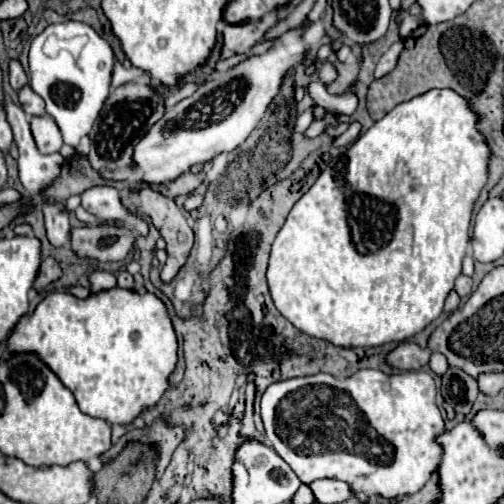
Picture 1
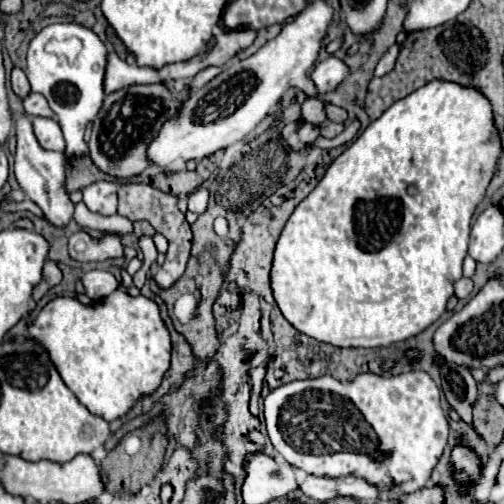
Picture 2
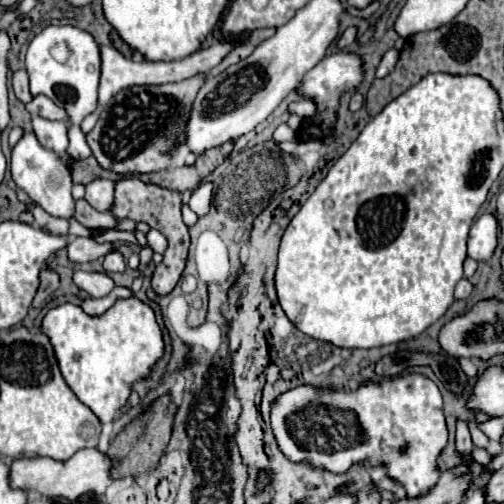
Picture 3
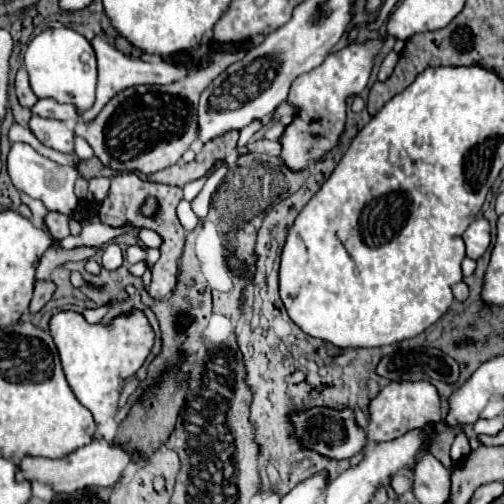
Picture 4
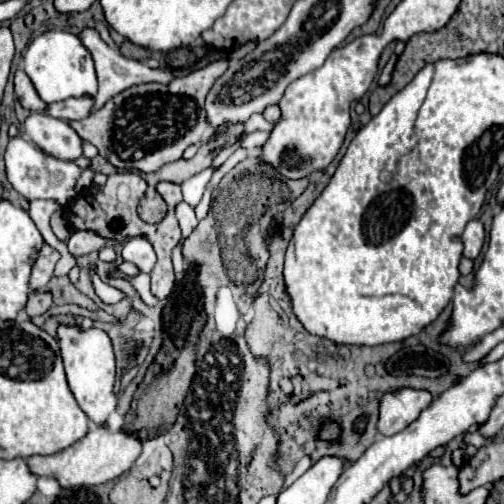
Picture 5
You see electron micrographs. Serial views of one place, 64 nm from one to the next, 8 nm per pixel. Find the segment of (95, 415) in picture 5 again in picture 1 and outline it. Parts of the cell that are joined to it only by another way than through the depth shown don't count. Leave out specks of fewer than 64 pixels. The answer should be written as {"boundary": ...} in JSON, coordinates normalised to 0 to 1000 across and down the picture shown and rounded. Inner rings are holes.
{"boundary":[[[222,571],[222,575],[202,575],[202,579],[190,579],[190,583],[179,583],[175,591],[159,595],[159,591],[151,591],[135,579],[103,579],[67,611],[63,623],[52,623],[36,635],[36,643],[28,647],[28,655],[20,659],[20,667],[12,675],[8,706],[20,706],[24,698],[67,698],[71,706],[79,706],[79,714],[87,714],[87,722],[95,722],[95,730],[119,750],[119,758],[147,782],[147,790],[151,790],[151,798],[155,798],[155,806],[167,821],[175,821],[183,829],[210,833],[214,841],[258,841],[274,821],[306,810],[317,798],[317,790],[325,786],[325,778],[333,774],[337,742],[349,734],[349,722],[353,722],[353,667],[345,659],[345,647],[341,647],[329,603],[310,583],[286,583],[282,587],[266,575]]]}

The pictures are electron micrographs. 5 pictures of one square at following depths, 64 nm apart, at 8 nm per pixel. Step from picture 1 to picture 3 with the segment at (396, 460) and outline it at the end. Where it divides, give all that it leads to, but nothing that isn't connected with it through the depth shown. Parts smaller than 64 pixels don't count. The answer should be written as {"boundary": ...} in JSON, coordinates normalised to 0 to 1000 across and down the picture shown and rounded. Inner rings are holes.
{"boundary":[[[808,740],[800,746],[786,746],[786,750],[770,750],[770,754],[758,754],[758,758],[742,758],[742,754],[722,754],[706,774],[687,774],[687,770],[639,770],[639,766],[619,766],[619,762],[599,762],[599,766],[587,766],[587,770],[575,770],[571,778],[560,778],[548,794],[540,794],[540,806],[536,806],[536,841],[540,841],[540,861],[552,877],[552,889],[556,897],[575,913],[575,917],[603,917],[619,929],[639,929],[647,937],[659,937],[659,940],[687,940],[694,933],[698,921],[734,921],[734,929],[742,933],[762,933],[762,940],[778,952],[786,952],[810,984],[833,984],[833,980],[845,980],[869,952],[873,937],[865,929],[865,909],[873,901],[873,881],[885,881],[889,877],[889,849],[885,849],[885,833],[881,833],[881,817],[877,817],[877,786],[873,786],[873,774],[869,766],[845,750],[841,742]]]}

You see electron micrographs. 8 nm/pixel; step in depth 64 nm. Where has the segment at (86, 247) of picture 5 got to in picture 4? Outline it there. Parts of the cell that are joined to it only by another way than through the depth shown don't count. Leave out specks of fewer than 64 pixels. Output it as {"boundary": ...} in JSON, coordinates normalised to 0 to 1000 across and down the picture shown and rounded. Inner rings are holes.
{"boundary":[[[183,437],[183,440],[167,440],[159,468],[135,468],[119,480],[119,488],[131,496],[147,488],[210,488],[210,480],[218,480],[222,472],[266,456],[270,452],[262,452],[262,444],[246,444],[246,452],[214,452],[214,444],[198,437]]]}

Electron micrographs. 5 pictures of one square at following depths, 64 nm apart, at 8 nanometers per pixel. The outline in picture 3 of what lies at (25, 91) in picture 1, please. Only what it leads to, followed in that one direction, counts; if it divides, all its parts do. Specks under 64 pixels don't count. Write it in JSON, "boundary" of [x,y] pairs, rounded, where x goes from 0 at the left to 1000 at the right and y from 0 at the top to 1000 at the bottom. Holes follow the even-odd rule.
{"boundary":[[[83,187],[67,190],[63,202],[52,206],[52,218],[63,230],[83,230],[83,234],[95,234],[95,238],[127,238],[131,234],[131,222],[123,214],[115,214],[103,198],[95,198]]]}

